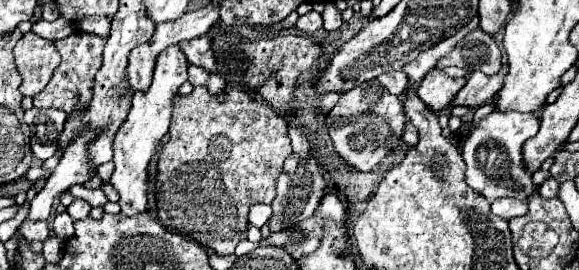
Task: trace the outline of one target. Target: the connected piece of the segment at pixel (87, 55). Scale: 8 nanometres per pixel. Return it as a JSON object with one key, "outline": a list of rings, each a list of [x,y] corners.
{"outline":[[[73,32],[63,40],[55,42],[59,54],[61,54],[61,64],[55,70],[53,78],[49,80],[49,84],[37,94],[33,96],[33,106],[35,108],[61,108],[67,114],[75,108],[75,104],[85,104],[91,98],[91,88],[93,88],[93,76],[97,72],[97,68],[101,66],[101,54],[103,54],[103,46],[105,46],[105,38],[95,36],[95,34],[79,34]]]}

